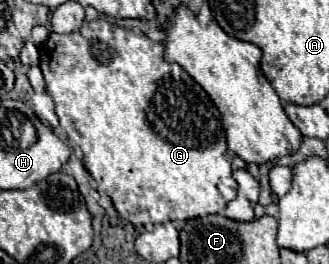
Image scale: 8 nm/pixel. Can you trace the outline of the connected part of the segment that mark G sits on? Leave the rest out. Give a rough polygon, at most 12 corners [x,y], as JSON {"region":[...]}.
{"region":[[105,18],[39,48],[61,126],[137,226],[237,196],[219,110]]}

